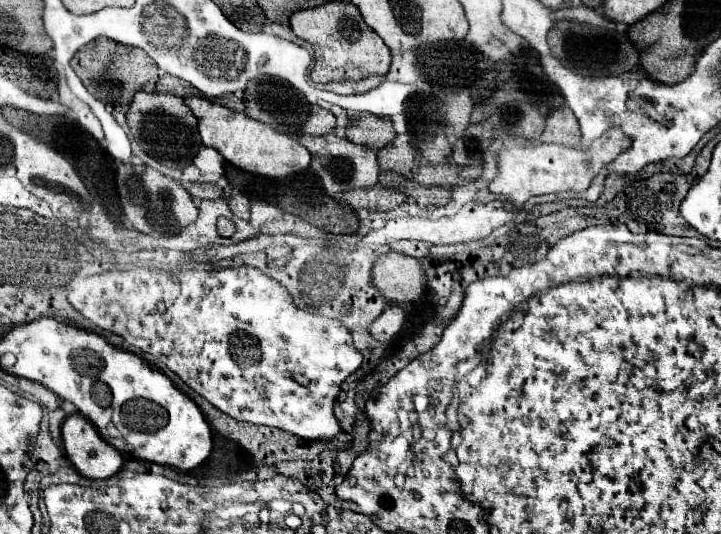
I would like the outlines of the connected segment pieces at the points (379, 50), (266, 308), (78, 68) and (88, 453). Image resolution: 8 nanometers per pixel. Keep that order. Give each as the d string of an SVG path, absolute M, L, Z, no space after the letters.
M324 3L314 9L302 9L290 17L292 31L314 47L316 65L310 73L316 83L330 81L360 81L370 75L386 75L390 69L390 49L384 41L368 29L356 5Z
M254 267L218 271L162 273L148 269L108 271L86 279L76 279L68 293L70 305L94 325L124 337L130 345L160 359L190 389L210 401L236 421L268 425L298 435L302 439L332 439L340 425L334 417L340 383L364 361L356 353L348 329L328 317L318 317L298 309L288 291Z
M104 37L80 49L72 59L72 69L82 79L84 87L98 101L108 105L130 105L138 91L154 91L158 81L158 67L142 49L126 47Z
M80 413L68 415L62 425L62 441L68 459L88 479L108 479L122 467L122 455L108 445L96 427Z

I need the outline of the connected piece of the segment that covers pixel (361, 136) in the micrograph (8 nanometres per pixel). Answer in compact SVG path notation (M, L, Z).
M356 115L346 129L346 139L358 145L368 145L368 149L382 149L394 141L396 133L388 117L376 115Z

